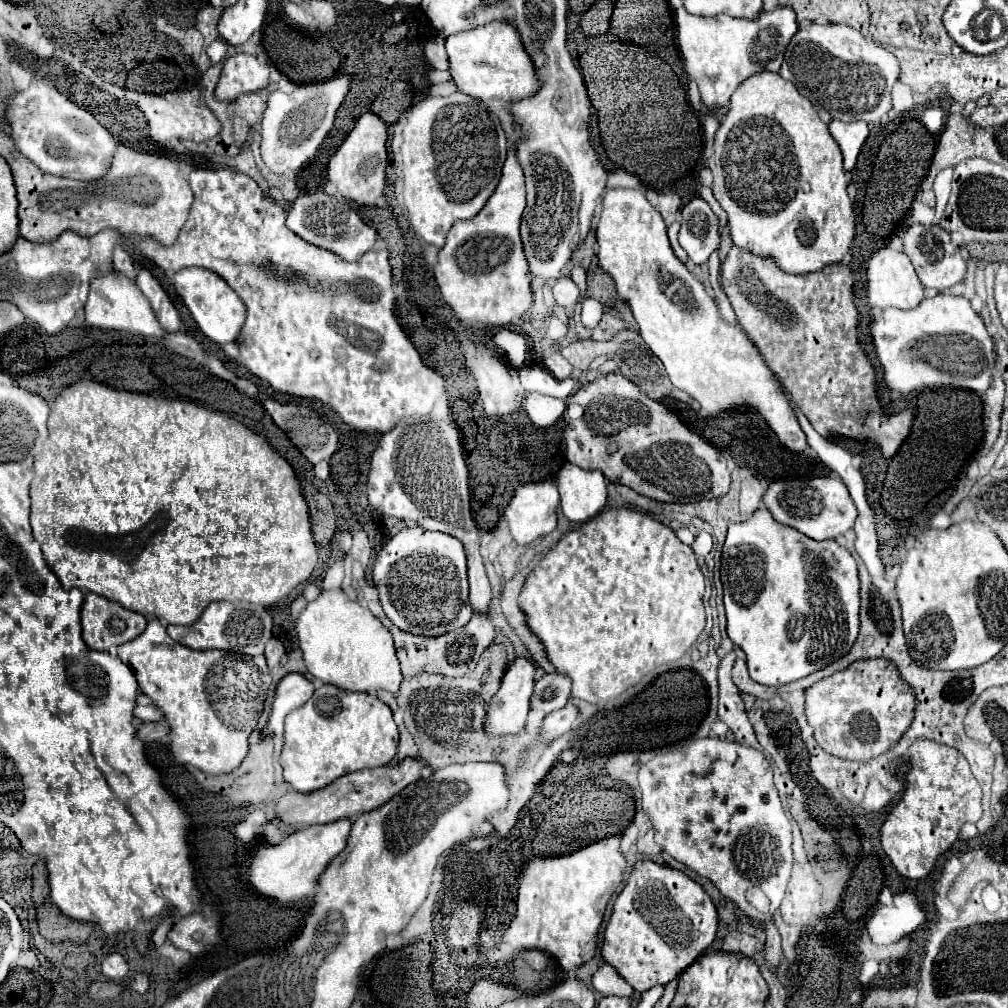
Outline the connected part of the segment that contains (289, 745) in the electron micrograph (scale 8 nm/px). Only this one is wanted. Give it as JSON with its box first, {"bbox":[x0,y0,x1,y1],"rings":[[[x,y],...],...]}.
{"bbox":[280,686,400,794],"rings":[[[320,686],[304,706],[286,716],[280,766],[284,780],[296,792],[308,794],[344,774],[390,764],[398,752],[398,740],[400,734],[392,710],[380,698],[366,692],[346,692],[336,686]]]}

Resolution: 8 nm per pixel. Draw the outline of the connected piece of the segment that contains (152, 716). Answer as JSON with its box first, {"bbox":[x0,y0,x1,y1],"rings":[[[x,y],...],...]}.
{"bbox":[134,700,162,722],"rings":[[[138,700],[134,708],[134,718],[142,722],[158,722],[162,720],[162,712],[158,712],[158,708],[154,708],[154,704],[150,704],[148,700]]]}

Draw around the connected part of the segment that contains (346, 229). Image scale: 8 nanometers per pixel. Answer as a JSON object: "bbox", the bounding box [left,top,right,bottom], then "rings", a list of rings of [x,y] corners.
{"bbox":[286,192,376,260],"rings":[[[324,192],[298,196],[288,208],[286,226],[302,240],[306,240],[318,248],[332,250],[338,256],[342,256],[344,260],[358,260],[362,254],[366,254],[374,246],[374,240],[376,240],[376,230],[370,228],[358,216],[358,212],[352,210],[352,206],[348,202],[338,200],[338,198],[330,198]]]}

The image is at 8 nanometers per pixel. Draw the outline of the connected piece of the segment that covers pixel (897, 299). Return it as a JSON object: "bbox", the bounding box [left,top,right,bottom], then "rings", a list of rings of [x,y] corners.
{"bbox":[868,248,924,310],"rings":[[[882,248],[868,260],[868,300],[874,308],[894,306],[902,310],[912,310],[924,300],[924,286],[920,284],[916,270],[906,254]]]}

